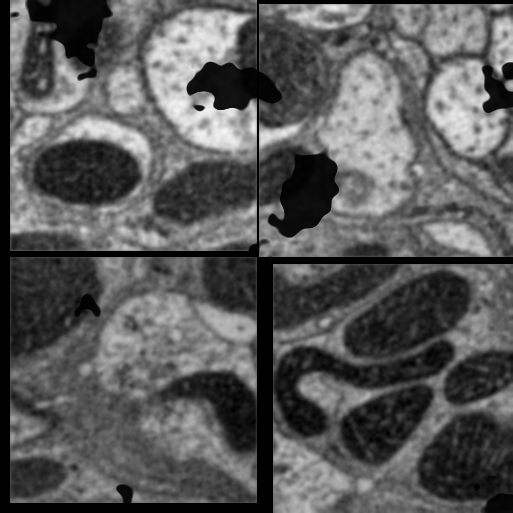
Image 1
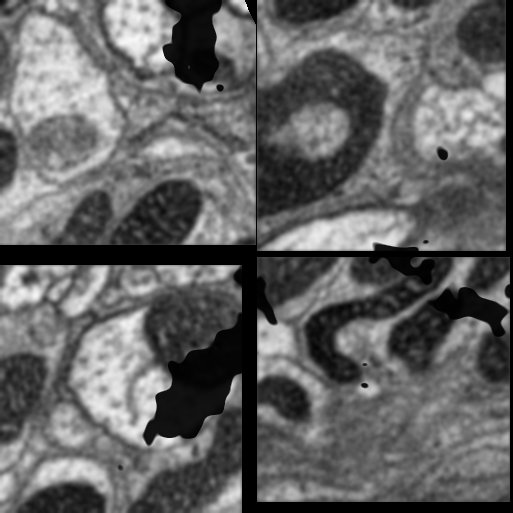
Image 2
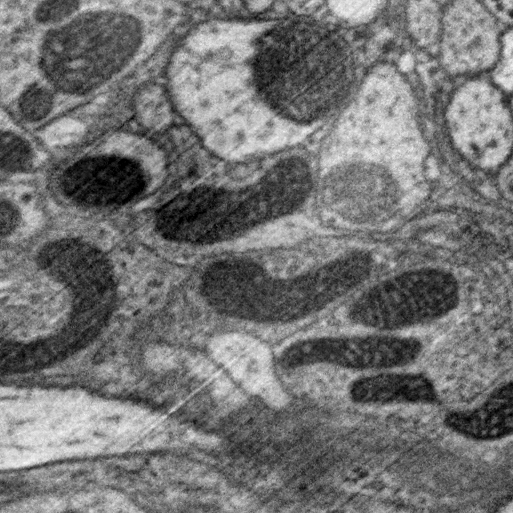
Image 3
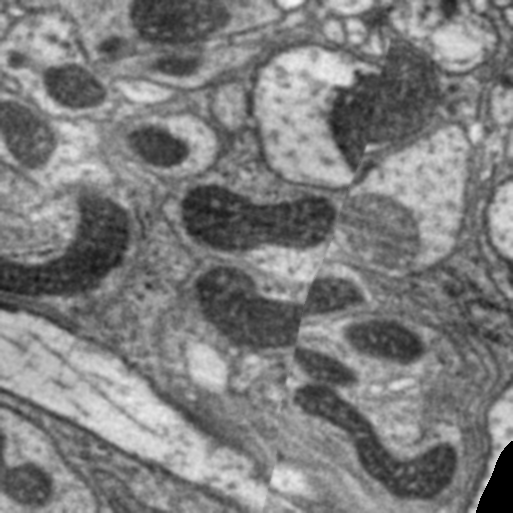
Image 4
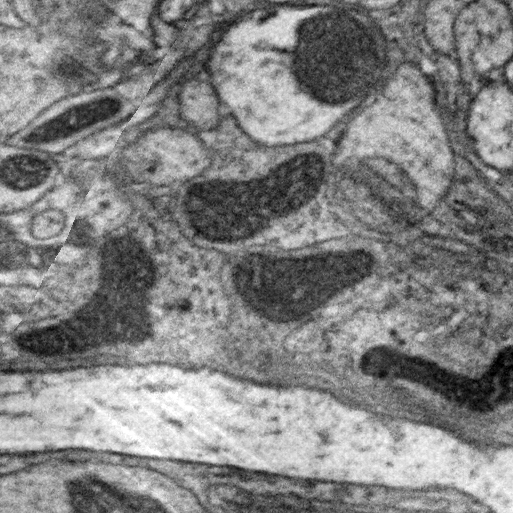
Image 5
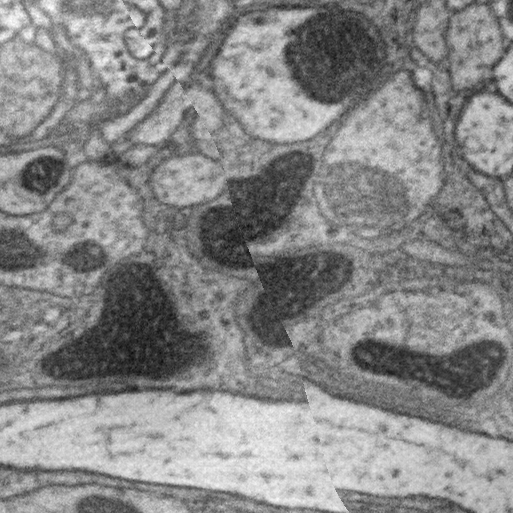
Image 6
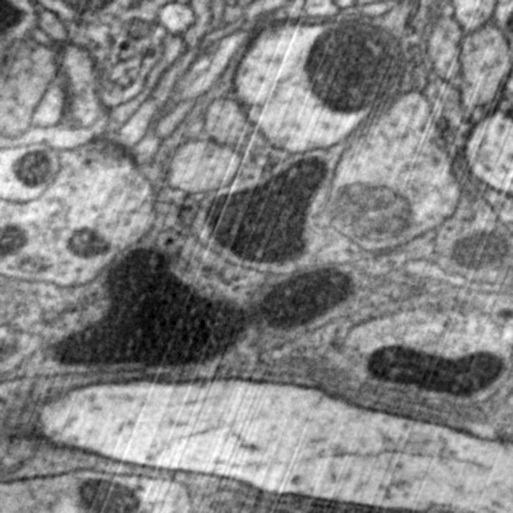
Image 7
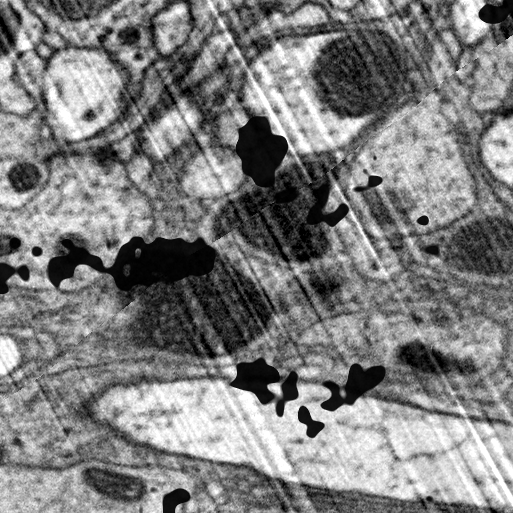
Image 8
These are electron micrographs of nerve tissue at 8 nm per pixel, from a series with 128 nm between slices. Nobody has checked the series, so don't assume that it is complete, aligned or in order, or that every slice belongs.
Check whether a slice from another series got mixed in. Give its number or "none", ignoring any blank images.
none

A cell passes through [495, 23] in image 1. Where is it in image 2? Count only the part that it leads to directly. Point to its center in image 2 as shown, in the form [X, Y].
[140, 24]

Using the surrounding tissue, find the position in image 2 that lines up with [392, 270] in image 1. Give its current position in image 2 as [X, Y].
[112, 203]

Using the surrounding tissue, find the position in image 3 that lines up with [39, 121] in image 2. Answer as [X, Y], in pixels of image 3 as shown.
[342, 159]

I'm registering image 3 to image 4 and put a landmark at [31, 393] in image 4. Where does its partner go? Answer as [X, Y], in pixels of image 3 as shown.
[99, 455]

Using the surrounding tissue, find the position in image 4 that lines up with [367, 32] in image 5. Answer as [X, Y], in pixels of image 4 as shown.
[435, 87]

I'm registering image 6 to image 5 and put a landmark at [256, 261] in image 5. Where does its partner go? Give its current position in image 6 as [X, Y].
[253, 287]

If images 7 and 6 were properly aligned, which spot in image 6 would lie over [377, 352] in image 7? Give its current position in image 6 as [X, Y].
[371, 339]

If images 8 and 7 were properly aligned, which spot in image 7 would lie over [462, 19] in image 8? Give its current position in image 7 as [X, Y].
[470, 12]

